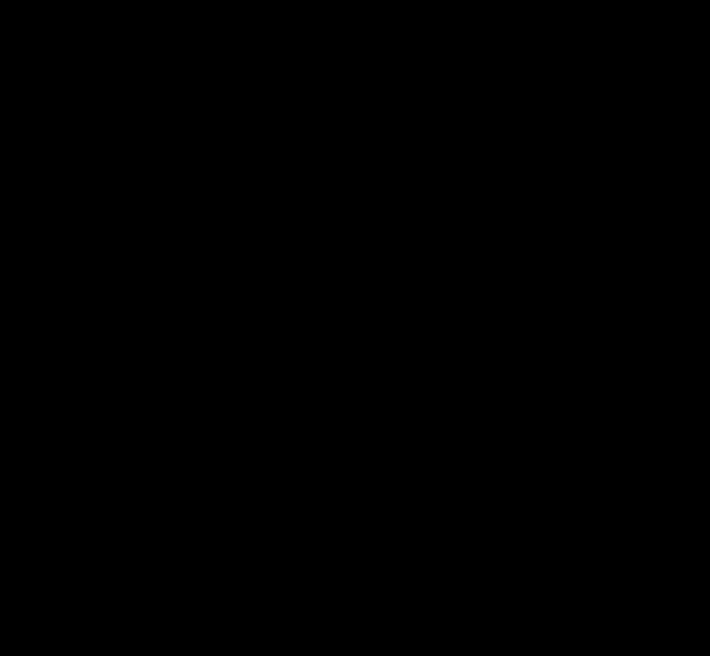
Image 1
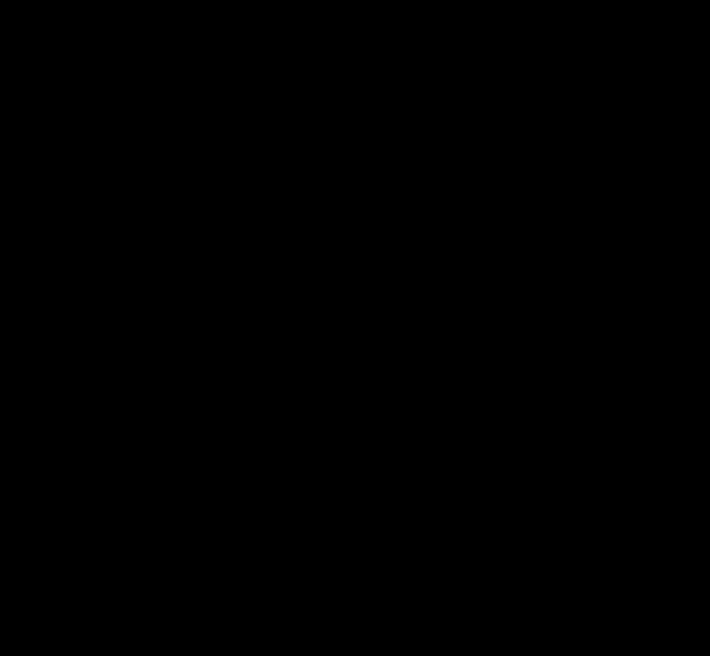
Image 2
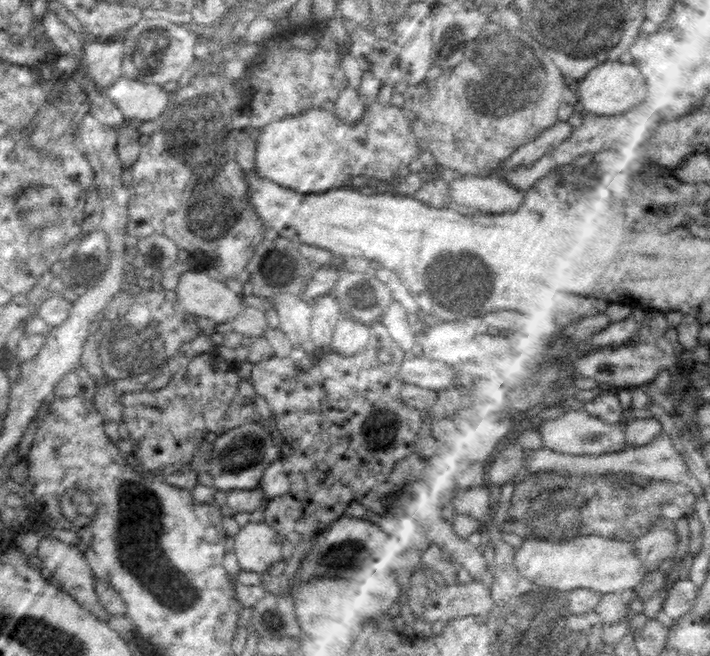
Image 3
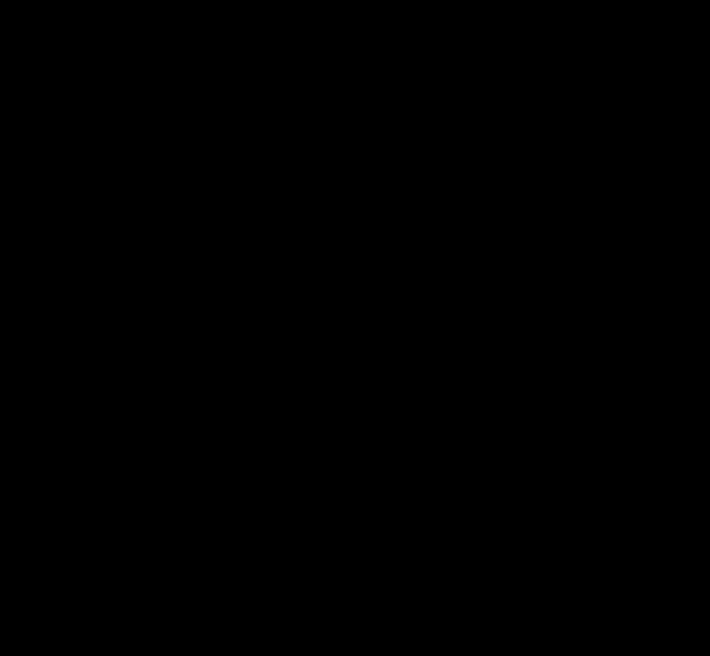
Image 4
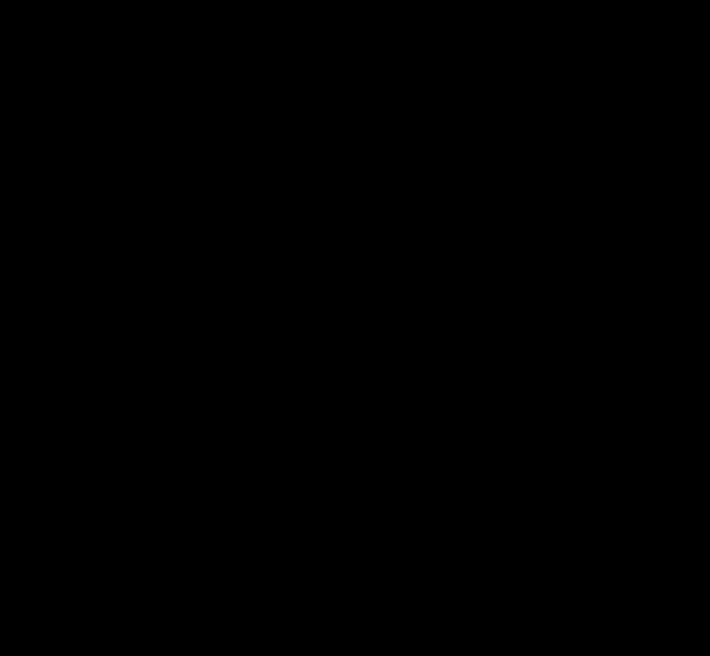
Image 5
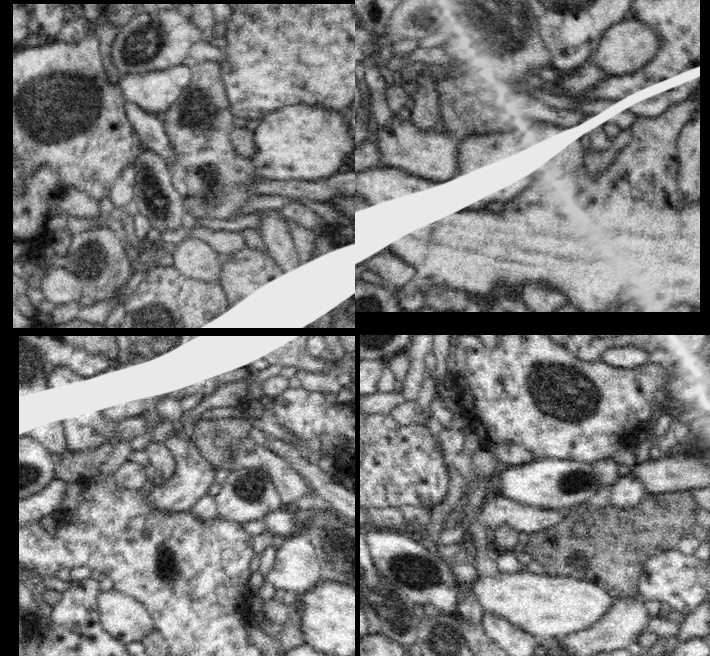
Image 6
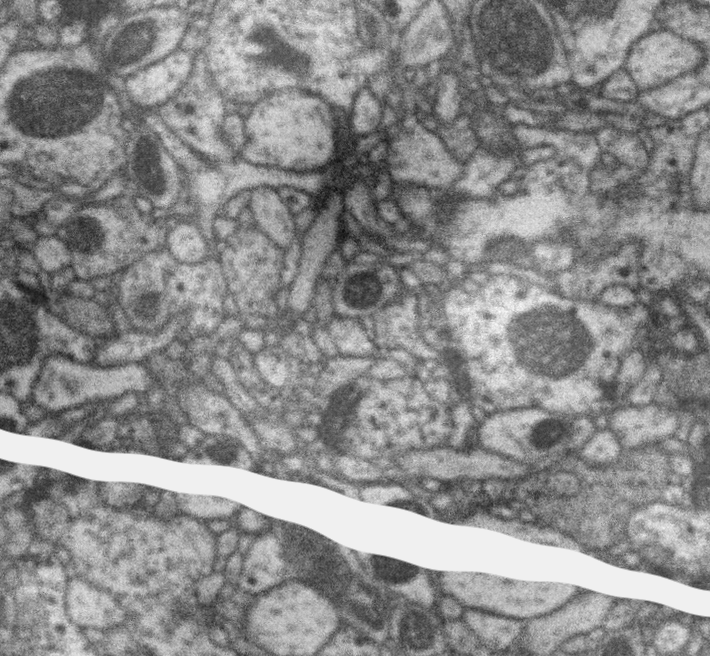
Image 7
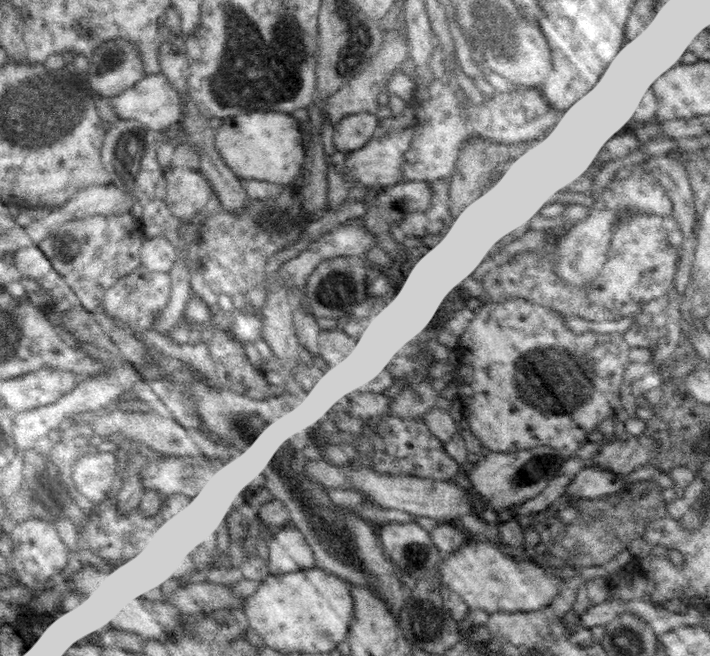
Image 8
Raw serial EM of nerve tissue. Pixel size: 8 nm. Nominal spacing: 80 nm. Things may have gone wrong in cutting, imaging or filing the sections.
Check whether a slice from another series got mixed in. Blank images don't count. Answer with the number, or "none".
none

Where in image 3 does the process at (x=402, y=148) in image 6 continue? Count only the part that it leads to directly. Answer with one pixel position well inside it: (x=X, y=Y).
(x=483, y=195)

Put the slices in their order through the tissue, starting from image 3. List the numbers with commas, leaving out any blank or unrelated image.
3, 6, 7, 8

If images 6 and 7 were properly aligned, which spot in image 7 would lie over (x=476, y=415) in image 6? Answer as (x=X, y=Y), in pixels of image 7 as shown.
(x=464, y=366)

